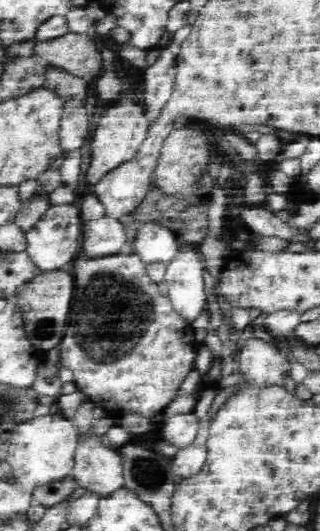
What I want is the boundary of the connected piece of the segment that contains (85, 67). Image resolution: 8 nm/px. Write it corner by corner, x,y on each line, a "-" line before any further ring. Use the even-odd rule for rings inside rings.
68,32
54,40
36,42
33,49
32,56
40,63
80,78
96,78
103,72
101,51
86,33

